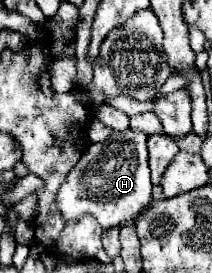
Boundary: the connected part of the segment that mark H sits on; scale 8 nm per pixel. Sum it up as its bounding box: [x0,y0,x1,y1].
[56,130,152,230]

